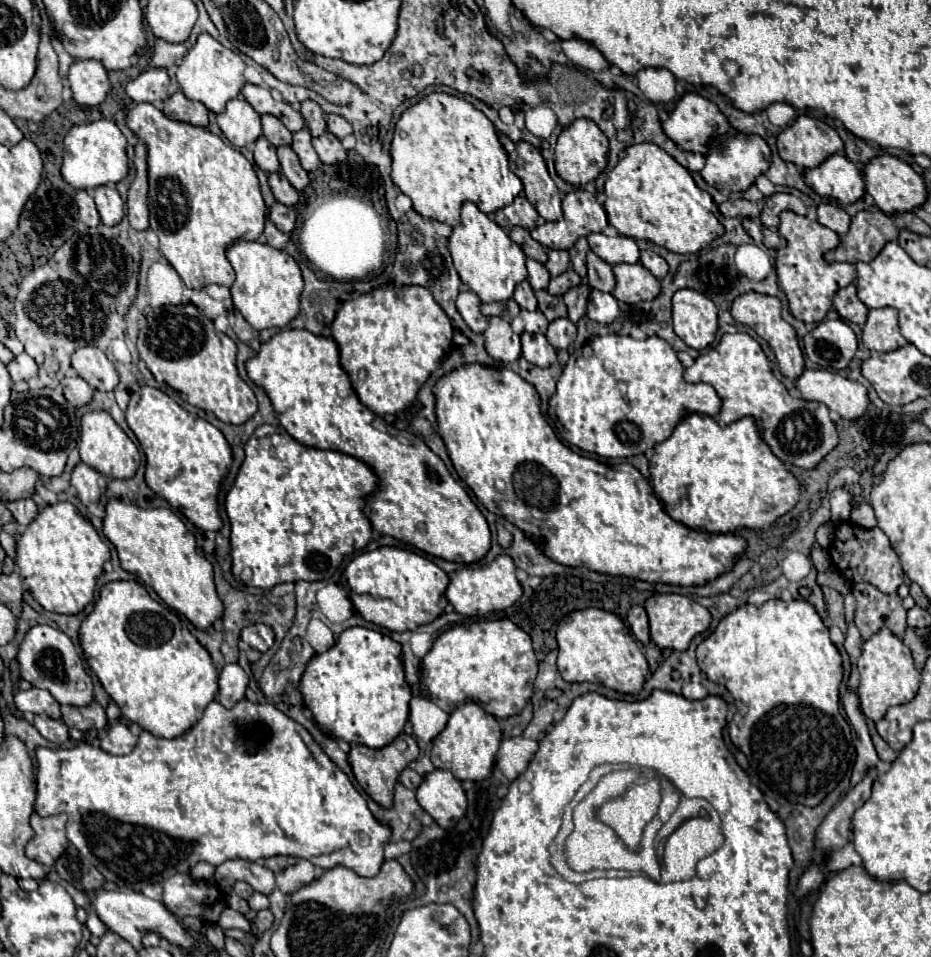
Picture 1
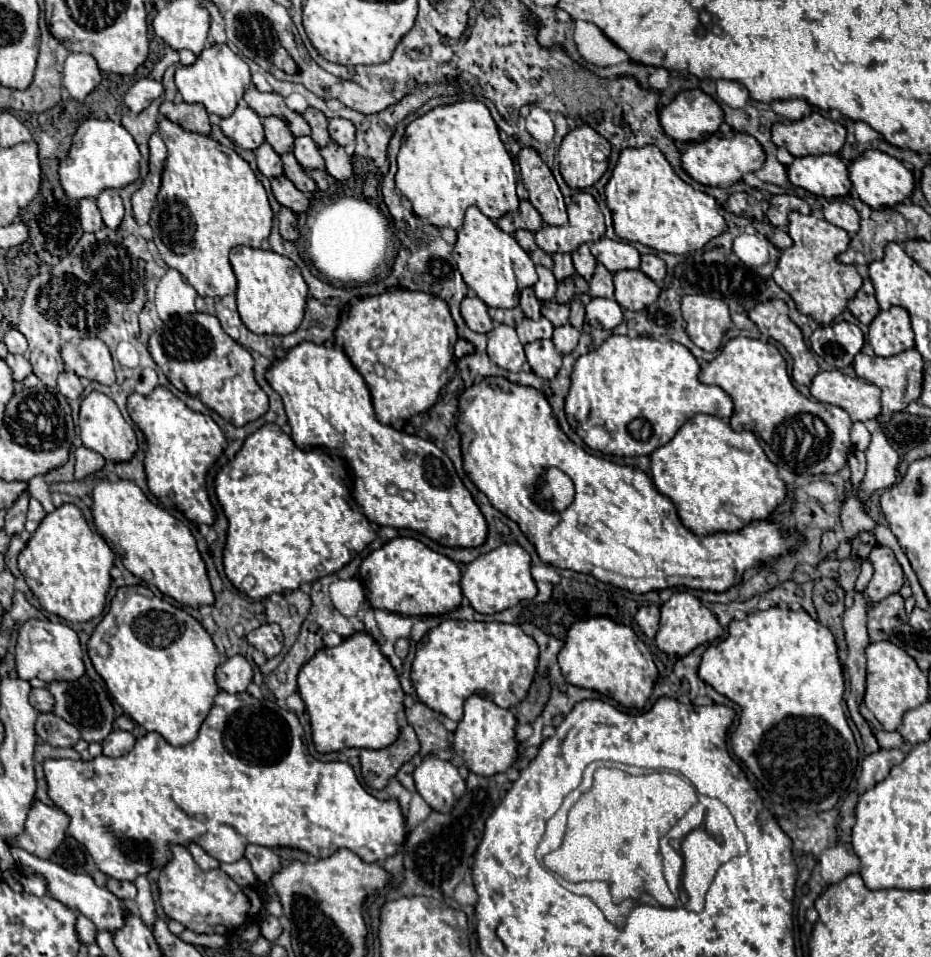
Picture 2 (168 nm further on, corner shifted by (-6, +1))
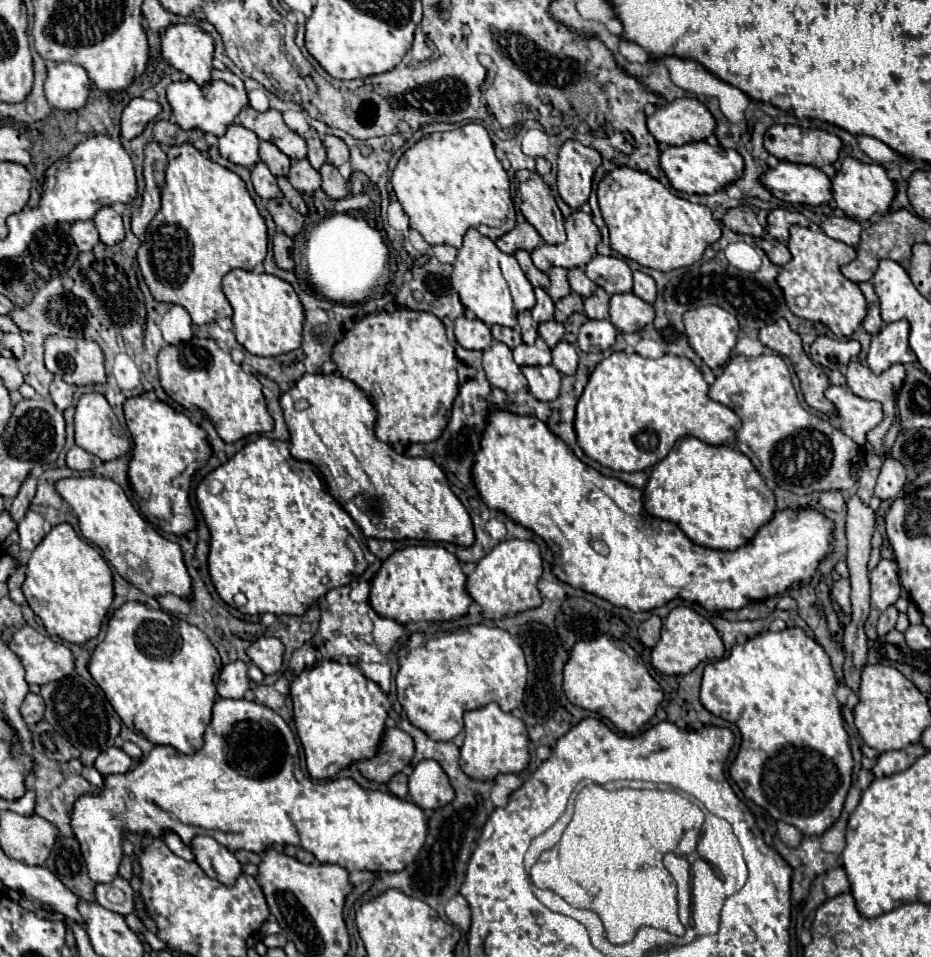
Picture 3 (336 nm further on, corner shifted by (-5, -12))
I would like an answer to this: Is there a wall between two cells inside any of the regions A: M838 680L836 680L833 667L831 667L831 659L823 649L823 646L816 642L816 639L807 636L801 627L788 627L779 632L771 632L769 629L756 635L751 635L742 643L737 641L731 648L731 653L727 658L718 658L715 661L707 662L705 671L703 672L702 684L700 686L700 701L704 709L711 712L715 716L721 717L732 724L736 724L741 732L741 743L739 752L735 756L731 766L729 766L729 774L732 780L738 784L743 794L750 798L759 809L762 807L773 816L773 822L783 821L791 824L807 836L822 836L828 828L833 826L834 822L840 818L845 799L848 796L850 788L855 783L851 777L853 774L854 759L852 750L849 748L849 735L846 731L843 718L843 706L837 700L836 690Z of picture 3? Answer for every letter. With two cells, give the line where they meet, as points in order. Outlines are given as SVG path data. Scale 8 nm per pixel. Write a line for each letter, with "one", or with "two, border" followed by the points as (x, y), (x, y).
A: one

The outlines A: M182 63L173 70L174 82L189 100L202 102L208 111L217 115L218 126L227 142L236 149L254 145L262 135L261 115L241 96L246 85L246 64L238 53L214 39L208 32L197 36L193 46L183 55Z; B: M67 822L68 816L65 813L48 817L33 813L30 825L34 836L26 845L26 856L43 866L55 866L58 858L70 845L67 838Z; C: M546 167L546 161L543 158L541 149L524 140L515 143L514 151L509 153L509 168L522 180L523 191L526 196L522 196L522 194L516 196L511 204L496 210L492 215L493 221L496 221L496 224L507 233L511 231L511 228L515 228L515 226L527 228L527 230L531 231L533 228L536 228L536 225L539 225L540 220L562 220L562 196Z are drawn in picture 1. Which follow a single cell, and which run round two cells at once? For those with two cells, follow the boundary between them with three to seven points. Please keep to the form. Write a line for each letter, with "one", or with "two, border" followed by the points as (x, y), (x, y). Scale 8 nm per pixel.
A: two, border (240, 96), (230, 99), (225, 104), (225, 108), (216, 114)
B: one
C: two, border (524, 197), (537, 211), (540, 219)

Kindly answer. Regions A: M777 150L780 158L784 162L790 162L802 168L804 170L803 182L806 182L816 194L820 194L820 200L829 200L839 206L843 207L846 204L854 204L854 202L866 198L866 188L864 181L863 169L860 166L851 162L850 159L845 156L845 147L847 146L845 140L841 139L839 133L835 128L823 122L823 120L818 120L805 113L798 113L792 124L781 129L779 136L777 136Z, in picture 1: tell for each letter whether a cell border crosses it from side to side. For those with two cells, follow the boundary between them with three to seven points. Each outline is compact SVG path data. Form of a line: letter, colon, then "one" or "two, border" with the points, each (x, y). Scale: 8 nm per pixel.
A: two, border (843, 152), (832, 153), (818, 165), (804, 171)

